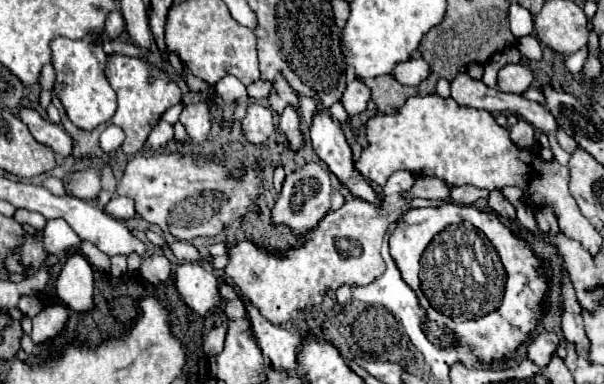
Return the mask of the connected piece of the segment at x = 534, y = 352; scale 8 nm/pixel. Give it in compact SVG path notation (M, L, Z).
M540 332L528 344L528 358L536 366L548 366L556 350L558 350L558 336L552 332Z

